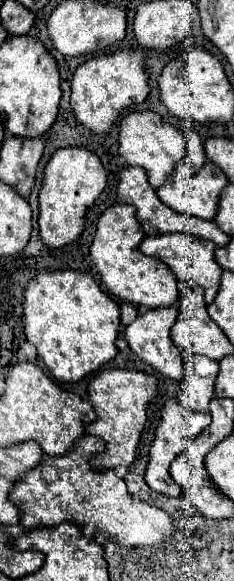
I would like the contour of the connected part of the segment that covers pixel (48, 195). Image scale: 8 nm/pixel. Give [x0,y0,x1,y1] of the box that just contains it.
[40,148,106,248]

